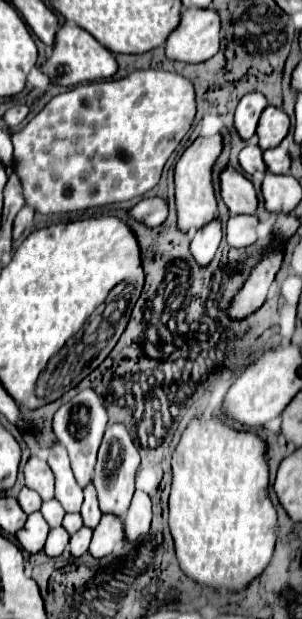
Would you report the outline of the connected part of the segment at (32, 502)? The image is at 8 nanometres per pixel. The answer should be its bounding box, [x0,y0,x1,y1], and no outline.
[18,487,42,515]

